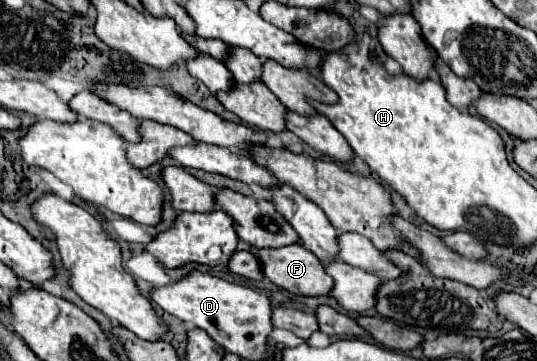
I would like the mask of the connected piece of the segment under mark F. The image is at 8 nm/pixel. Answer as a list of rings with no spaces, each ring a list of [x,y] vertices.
[[[288,245],[288,247],[280,247],[280,249],[258,249],[258,247],[250,247],[248,249],[254,257],[260,259],[260,263],[264,263],[264,275],[278,287],[294,293],[294,295],[328,295],[328,291],[332,289],[332,277],[324,271],[324,265],[320,265],[320,259],[300,247],[300,245]]]

